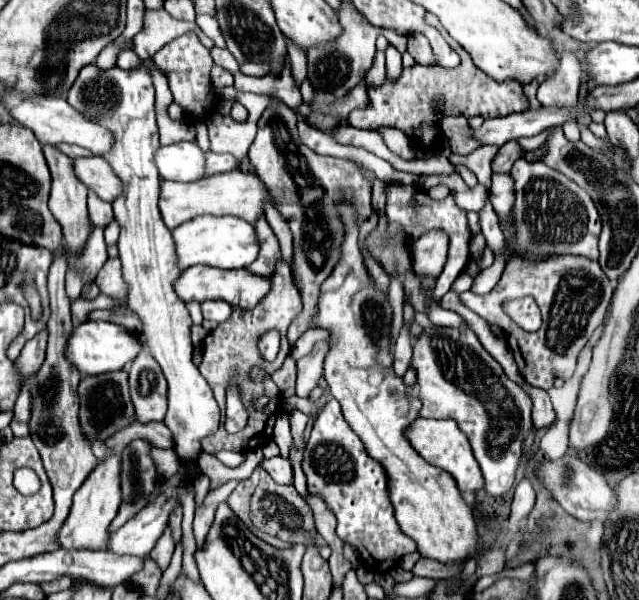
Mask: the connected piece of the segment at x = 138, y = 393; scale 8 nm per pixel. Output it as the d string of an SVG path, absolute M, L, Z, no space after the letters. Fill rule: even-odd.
M141 351L129 369L131 399L141 423L163 421L167 413L167 381L155 359Z

